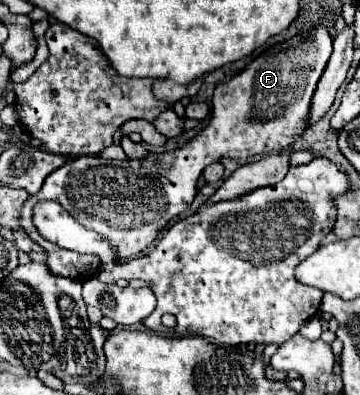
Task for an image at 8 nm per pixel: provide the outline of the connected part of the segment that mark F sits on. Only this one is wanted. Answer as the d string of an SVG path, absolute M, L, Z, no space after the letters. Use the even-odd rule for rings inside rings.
M320 27L310 29L308 33L296 33L292 39L268 47L238 75L226 81L226 89L218 87L214 91L214 97L220 99L214 99L212 103L212 119L198 135L198 139L192 139L186 145L186 149L128 161L106 161L96 155L82 155L52 171L50 177L46 177L42 189L28 197L20 211L20 223L26 235L44 247L48 253L46 265L50 265L52 273L60 273L62 277L72 279L90 279L98 275L100 259L72 253L52 245L50 241L44 241L32 225L32 207L38 201L58 201L80 225L88 225L88 229L108 239L120 261L128 261L140 255L154 243L158 233L172 217L184 213L190 207L202 169L218 161L218 157L250 159L266 151L278 153L296 141L296 137L306 127L310 99L320 75L326 69L330 53L332 35L328 29Z

